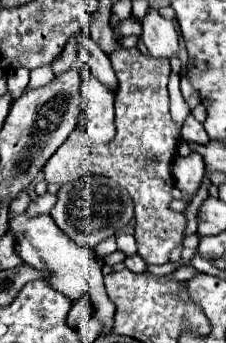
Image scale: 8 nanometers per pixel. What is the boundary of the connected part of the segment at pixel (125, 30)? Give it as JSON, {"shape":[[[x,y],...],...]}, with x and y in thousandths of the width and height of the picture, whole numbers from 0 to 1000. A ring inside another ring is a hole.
{"shape":[[[558,52],[558,58],[540,58],[531,70],[513,70],[513,93],[531,93],[531,105],[619,105],[619,70],[602,70],[602,64],[584,64],[575,52]]]}

